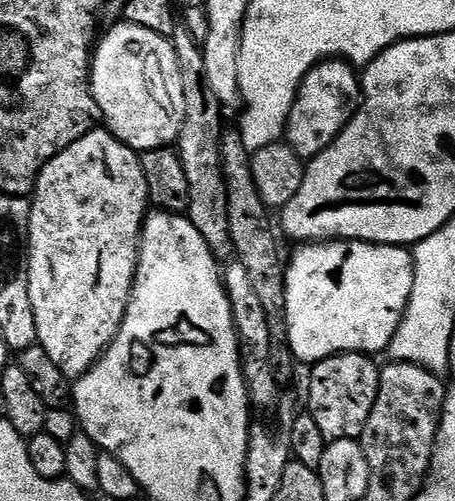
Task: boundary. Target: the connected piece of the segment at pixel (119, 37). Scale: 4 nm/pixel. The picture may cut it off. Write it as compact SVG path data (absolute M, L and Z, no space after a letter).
M119 21L104 35L97 40L92 52L90 91L110 134L139 153L177 144L184 125L184 85L180 81L180 65L176 61L173 42L165 35L152 33L152 29L125 21Z

